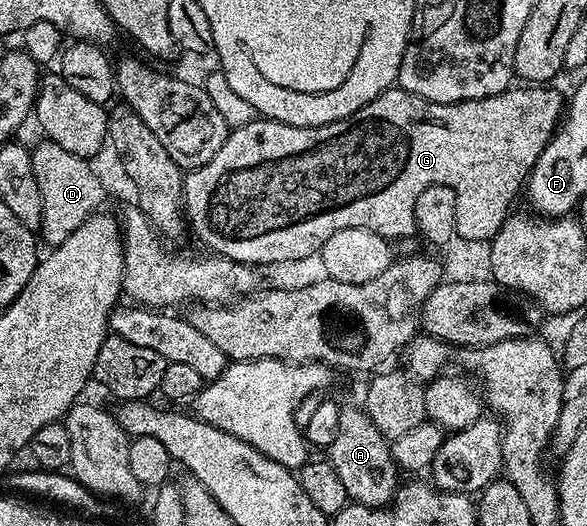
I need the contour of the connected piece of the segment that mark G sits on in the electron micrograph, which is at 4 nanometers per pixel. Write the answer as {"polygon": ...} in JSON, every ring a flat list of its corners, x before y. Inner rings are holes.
{"polygon":[[393,87,385,93,380,93,366,107,362,107,354,115,329,125,306,127,299,129,281,121,257,119,246,123,246,127,238,127,229,132,226,143,218,150,218,155,210,159,200,169,194,169,183,174,183,216,186,218,187,228,196,232,196,237,204,245,209,245,213,254,228,257,231,261,240,261,243,265,261,267,260,265,284,265,287,261,304,261,307,257,315,258,320,248,334,235,336,231,346,231,350,227,362,227,374,231,378,235,389,239,395,237,416,237,418,230,415,221,415,200,418,195,434,184,448,185,457,193,457,225,456,235,466,240,484,240,491,242,498,230,504,225,504,220,510,216,513,208,512,200,521,196,534,163,547,147,552,134,556,132,562,114,566,109,565,98,560,98,552,87,509,87,503,93,493,97,483,97,473,101,459,101,458,103,434,103,414,95,410,91]]}

